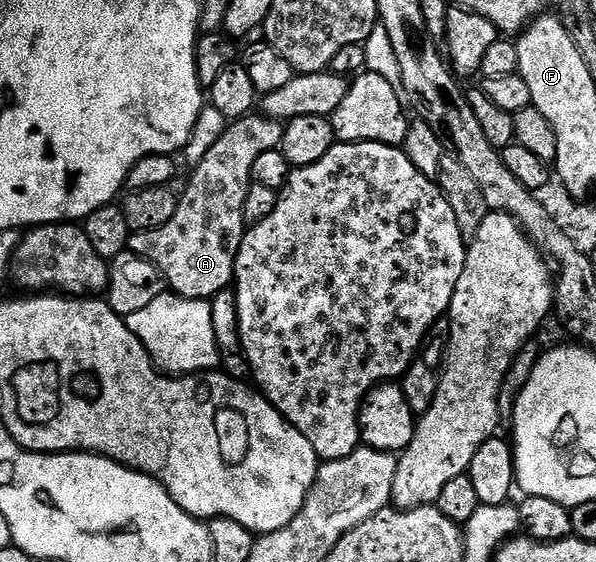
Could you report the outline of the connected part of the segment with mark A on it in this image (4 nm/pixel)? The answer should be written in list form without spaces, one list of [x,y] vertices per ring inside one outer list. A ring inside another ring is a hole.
[[[252,113],[244,119],[228,122],[221,137],[213,143],[205,157],[191,171],[191,180],[187,188],[179,195],[177,213],[173,213],[173,221],[152,231],[137,231],[127,243],[127,250],[135,255],[148,259],[159,271],[162,282],[167,283],[174,294],[182,299],[206,299],[210,301],[217,293],[228,290],[232,286],[235,275],[235,262],[239,246],[243,240],[245,224],[243,206],[245,193],[252,185],[251,174],[253,164],[261,153],[278,151],[283,145],[284,124],[278,119],[268,119],[262,113]]]

